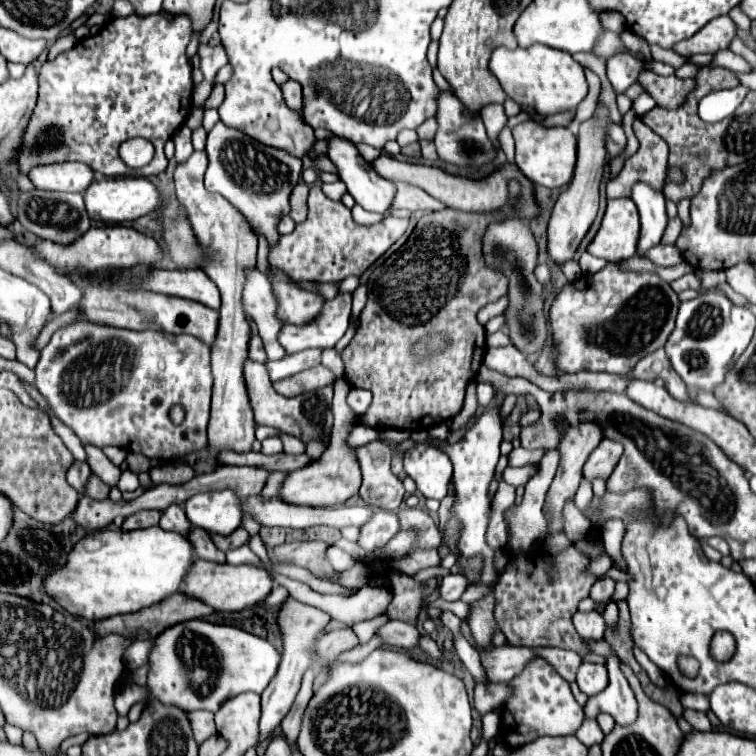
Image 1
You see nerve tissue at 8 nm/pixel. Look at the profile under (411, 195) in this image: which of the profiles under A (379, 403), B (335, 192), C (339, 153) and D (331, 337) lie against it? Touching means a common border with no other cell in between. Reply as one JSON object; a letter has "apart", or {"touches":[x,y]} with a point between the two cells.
{"A":{"touches":[433,211]},"B":"apart","C":{"touches":[393,195]},"D":"apart"}

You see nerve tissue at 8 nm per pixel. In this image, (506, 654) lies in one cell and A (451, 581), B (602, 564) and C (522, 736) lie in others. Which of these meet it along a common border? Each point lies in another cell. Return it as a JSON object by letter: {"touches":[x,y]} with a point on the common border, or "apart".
{"A":"apart","B":"apart","C":{"touches":[524,669]}}

